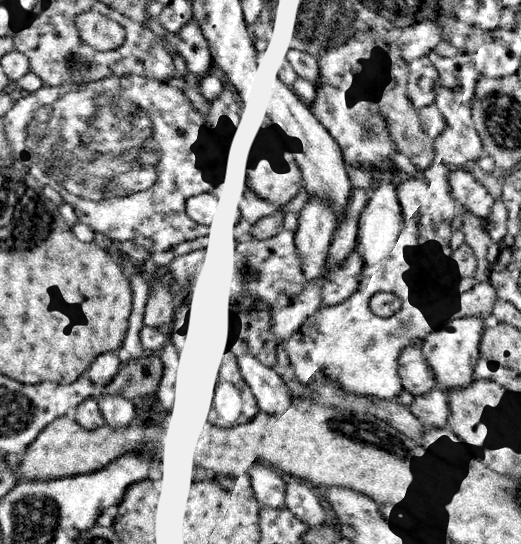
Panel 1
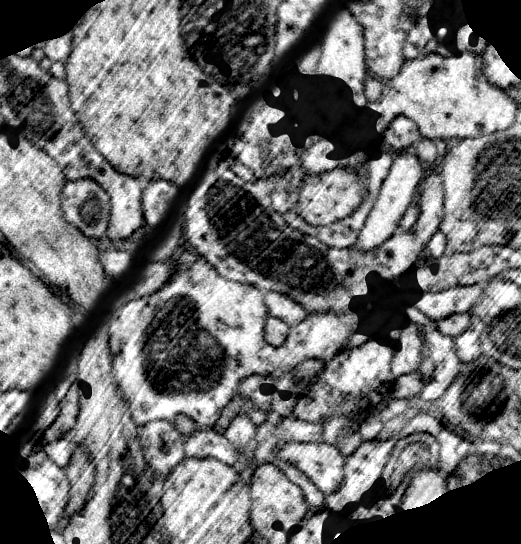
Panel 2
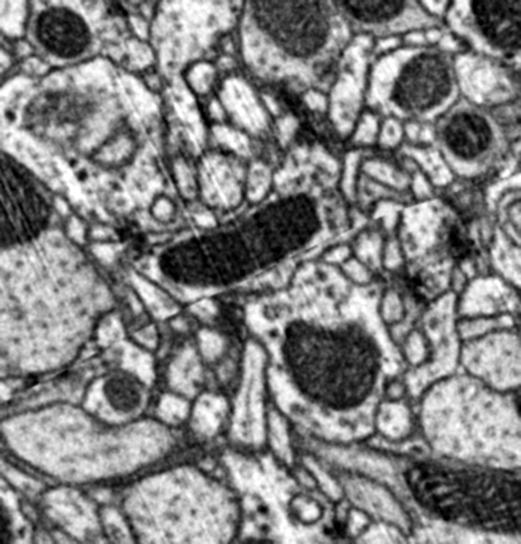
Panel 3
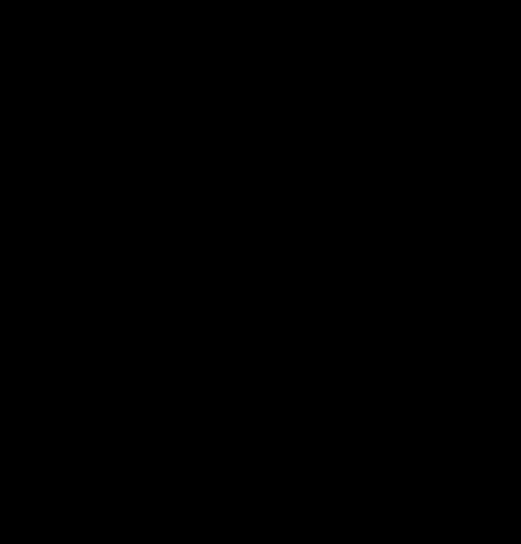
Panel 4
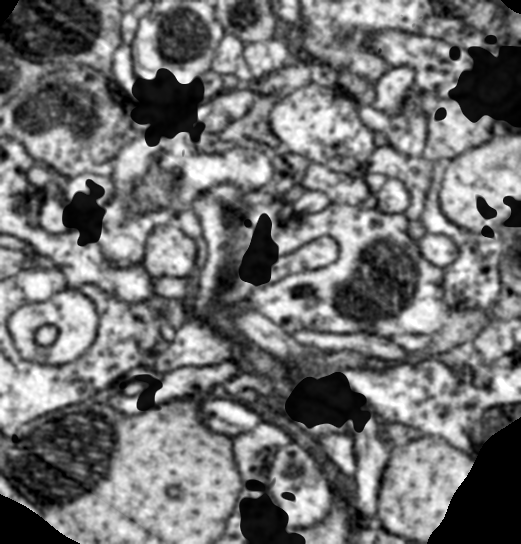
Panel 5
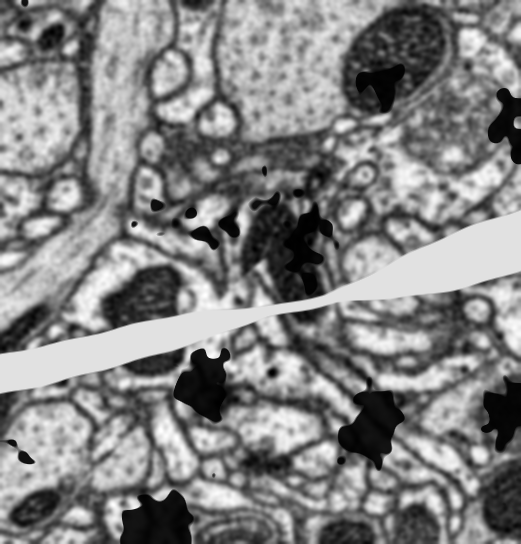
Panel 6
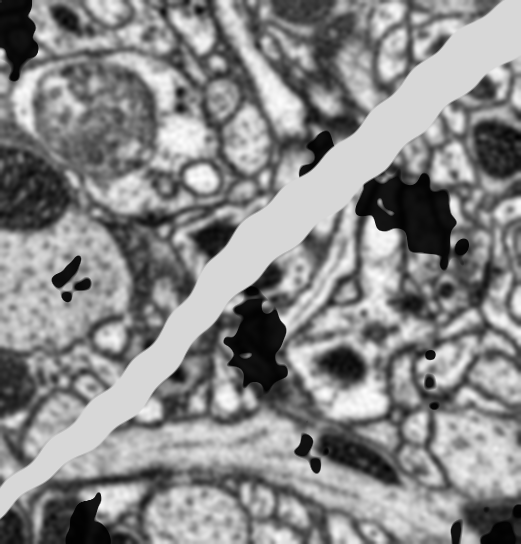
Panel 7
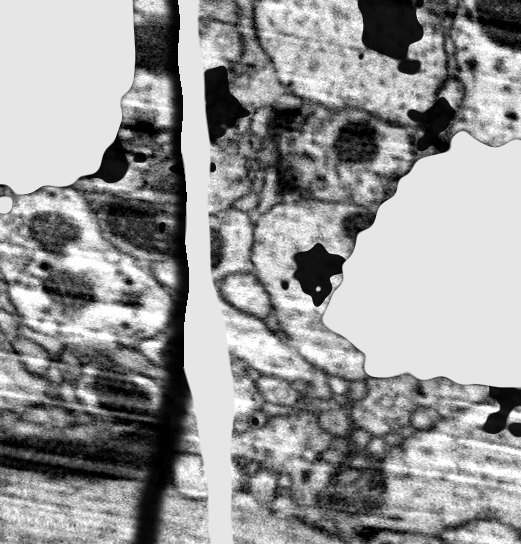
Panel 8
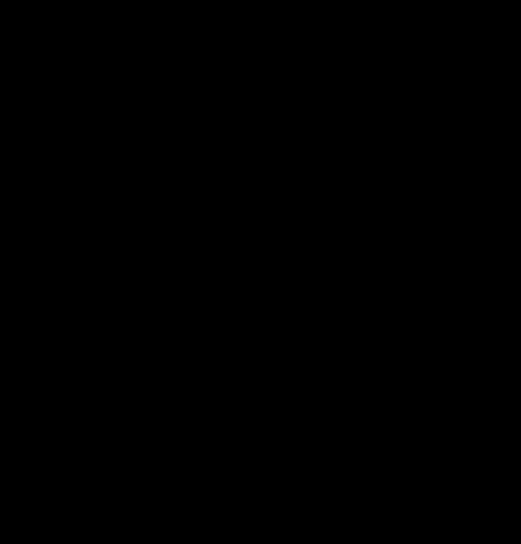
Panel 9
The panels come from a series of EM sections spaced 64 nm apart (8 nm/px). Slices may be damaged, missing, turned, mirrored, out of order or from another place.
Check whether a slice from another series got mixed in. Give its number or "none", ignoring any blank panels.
8

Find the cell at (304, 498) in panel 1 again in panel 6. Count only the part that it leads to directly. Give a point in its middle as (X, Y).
(32, 229)

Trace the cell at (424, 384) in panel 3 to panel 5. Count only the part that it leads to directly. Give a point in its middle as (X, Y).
(416, 173)

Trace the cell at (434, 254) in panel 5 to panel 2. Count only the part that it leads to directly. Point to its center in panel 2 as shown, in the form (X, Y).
(161, 442)

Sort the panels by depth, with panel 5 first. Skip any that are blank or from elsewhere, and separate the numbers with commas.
5, 3, 2, 6, 7, 1

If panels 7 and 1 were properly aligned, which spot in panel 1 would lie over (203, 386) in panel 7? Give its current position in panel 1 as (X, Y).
(170, 383)

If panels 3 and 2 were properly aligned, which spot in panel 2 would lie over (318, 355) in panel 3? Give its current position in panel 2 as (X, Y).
(172, 331)

